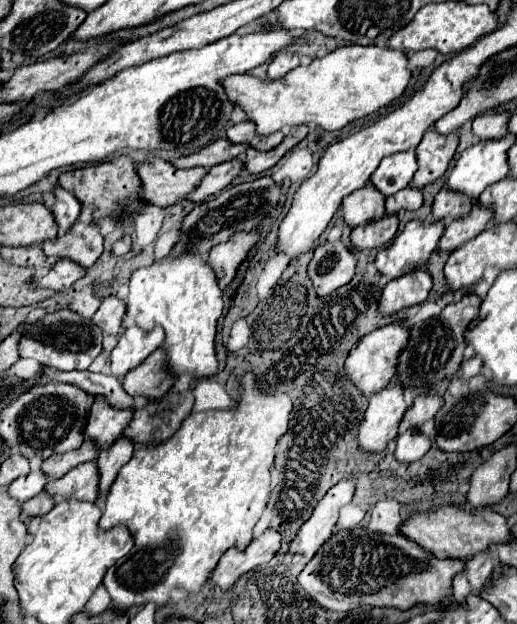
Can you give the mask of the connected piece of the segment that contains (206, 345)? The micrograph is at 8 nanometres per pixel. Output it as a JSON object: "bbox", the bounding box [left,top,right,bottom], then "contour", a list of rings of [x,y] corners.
{"bbox":[127,256,223,378],"contour":[[[167,256],[163,260],[155,260],[151,266],[133,270],[129,278],[127,310],[131,322],[145,330],[163,326],[163,346],[169,356],[167,368],[173,374],[191,374],[197,378],[207,378],[217,372],[215,332],[217,318],[223,312],[223,300],[215,270],[201,256]]]}

